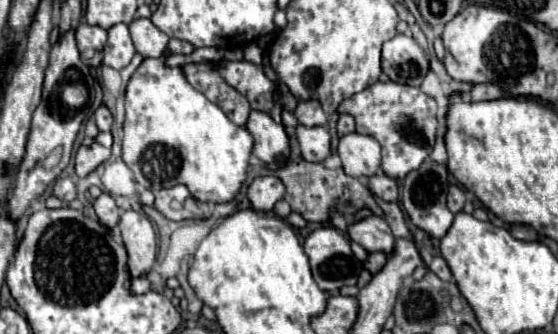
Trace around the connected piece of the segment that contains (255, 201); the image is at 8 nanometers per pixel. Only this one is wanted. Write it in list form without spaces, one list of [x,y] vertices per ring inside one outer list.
[[[257,176],[247,188],[247,198],[253,210],[261,212],[271,212],[275,202],[281,200],[283,196],[285,196],[285,186],[275,176]]]

